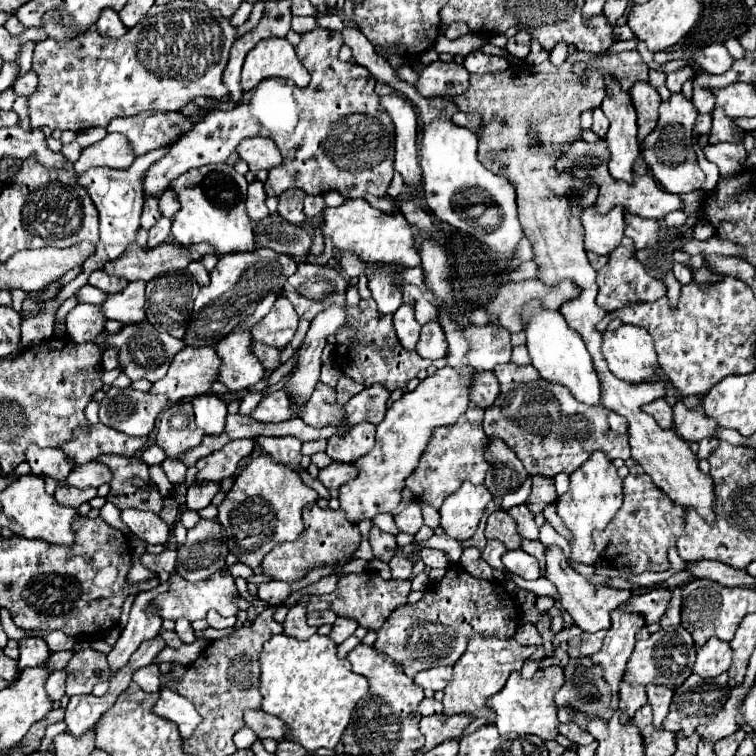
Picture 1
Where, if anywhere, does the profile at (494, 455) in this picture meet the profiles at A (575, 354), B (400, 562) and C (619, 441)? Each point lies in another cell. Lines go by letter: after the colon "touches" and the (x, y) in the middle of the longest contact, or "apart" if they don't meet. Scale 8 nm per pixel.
A: apart
B: apart
C: touches (512, 450)

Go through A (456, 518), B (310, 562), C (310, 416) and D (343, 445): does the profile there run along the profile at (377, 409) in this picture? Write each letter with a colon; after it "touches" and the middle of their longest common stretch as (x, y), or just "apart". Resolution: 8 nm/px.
A: apart
B: apart
C: touches (346, 416)
D: touches (365, 421)

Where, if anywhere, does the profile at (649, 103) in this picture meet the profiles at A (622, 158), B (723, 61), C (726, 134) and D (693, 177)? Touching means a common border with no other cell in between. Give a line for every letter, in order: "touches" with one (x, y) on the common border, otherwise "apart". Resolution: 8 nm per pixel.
A: touches (636, 118)
B: apart
C: apart
D: touches (654, 127)

